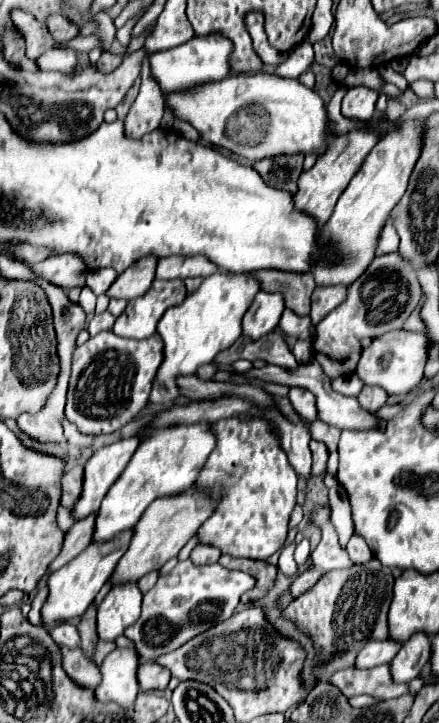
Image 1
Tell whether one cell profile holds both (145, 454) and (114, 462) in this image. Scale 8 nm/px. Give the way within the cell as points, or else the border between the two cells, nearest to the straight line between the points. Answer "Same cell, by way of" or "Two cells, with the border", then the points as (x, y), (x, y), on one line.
Two cells, with the border (97, 513), (106, 493), (108, 493), (110, 487), (114, 485), (118, 477), (122, 475), (124, 469), (128, 466), (139, 443)

